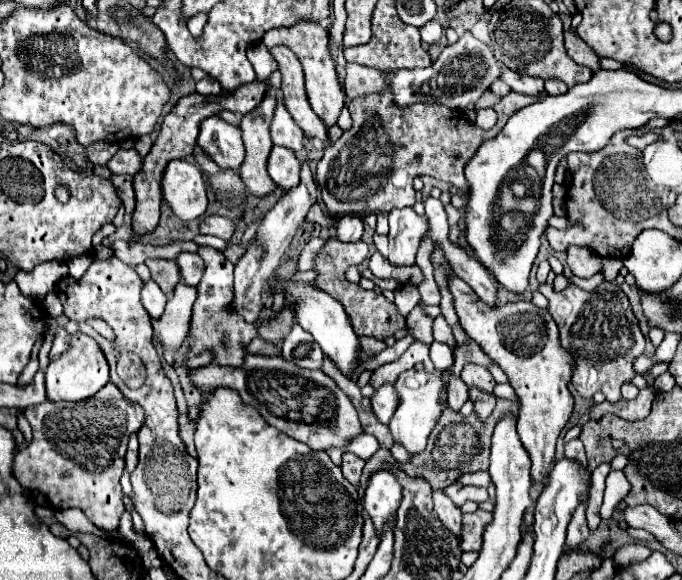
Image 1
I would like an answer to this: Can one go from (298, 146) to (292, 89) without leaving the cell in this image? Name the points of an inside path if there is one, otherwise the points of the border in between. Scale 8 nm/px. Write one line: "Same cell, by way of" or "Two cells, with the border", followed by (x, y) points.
Two cells, with the border (280, 95), (286, 110), (294, 119), (294, 122), (304, 131), (307, 140)

